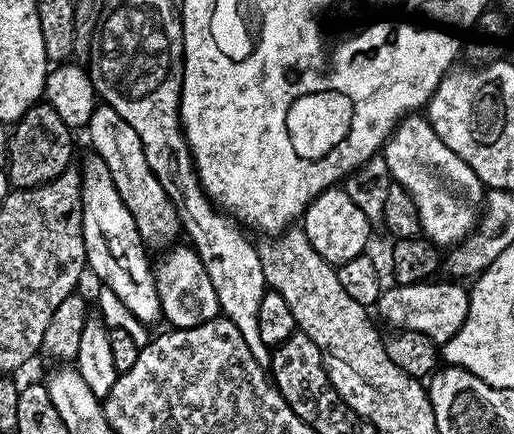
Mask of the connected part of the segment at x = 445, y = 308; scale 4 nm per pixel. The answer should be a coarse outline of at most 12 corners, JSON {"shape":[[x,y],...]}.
{"shape":[[459,281],[391,285],[378,318],[449,342],[469,311]]}

